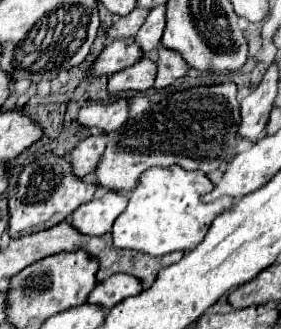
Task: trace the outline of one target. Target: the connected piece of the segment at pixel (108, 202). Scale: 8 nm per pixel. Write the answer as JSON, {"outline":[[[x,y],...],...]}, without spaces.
{"outline":[[[107,191],[99,199],[91,199],[83,207],[75,209],[69,221],[77,231],[85,235],[105,235],[111,231],[111,225],[119,217],[119,213],[123,213],[123,209],[127,207],[127,201],[127,195]]]}

